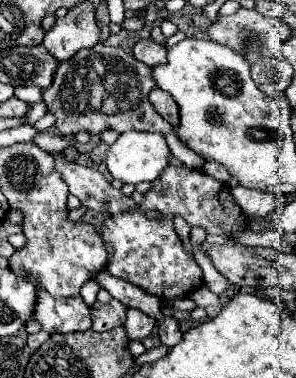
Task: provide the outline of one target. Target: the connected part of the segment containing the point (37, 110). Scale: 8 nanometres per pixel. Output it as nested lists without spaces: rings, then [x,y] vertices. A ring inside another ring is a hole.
[[[38,102],[38,104],[32,104],[30,106],[30,112],[26,114],[26,118],[28,118],[28,124],[34,124],[34,122],[38,122],[44,114],[48,114],[48,106],[44,104],[44,102]]]

